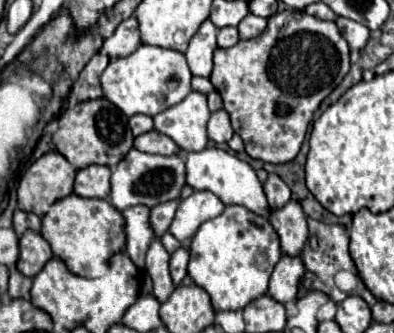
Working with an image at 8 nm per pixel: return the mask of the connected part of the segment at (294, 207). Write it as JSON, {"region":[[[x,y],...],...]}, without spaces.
{"region":[[[290,200],[284,208],[272,210],[270,224],[280,236],[282,252],[288,256],[300,256],[304,242],[308,242],[308,224],[302,206]]]}

